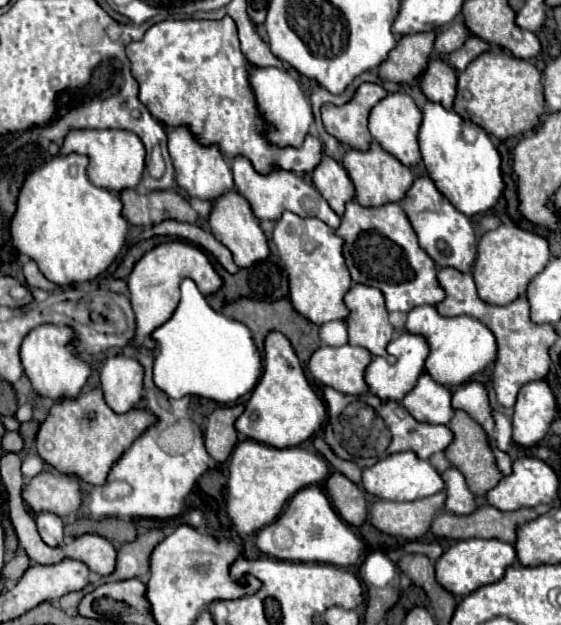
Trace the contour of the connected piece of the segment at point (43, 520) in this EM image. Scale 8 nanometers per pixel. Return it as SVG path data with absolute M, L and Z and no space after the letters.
M39 513L35 515L37 521L37 529L41 539L49 545L49 547L57 547L63 545L63 519L53 515L53 513Z

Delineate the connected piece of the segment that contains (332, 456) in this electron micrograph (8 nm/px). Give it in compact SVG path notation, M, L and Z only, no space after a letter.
M317 435L315 439L313 439L313 445L315 445L315 449L329 461L329 465L333 467L333 469L337 469L339 473L343 473L345 477L349 477L353 483L361 483L361 467L357 465L357 463L353 463L353 461L345 461L345 459L341 459L341 457L337 457L337 453L333 453L333 449L329 449L329 445L325 445L325 439L321 437L321 435Z

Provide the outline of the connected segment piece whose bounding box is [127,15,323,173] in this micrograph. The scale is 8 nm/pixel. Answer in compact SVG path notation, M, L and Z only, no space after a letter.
M225 15L219 21L209 19L167 19L161 23L155 23L141 41L131 41L127 45L127 57L131 61L133 77L139 83L139 99L141 103L151 111L151 115L171 127L187 125L191 133L197 137L199 143L219 145L223 155L247 157L255 171L269 173L273 167L281 167L287 171L313 171L321 161L321 143L317 137L307 135L301 147L285 147L279 149L271 143L267 143L261 137L263 121L259 117L253 91L249 87L249 73L245 67L245 57L239 47L235 21Z

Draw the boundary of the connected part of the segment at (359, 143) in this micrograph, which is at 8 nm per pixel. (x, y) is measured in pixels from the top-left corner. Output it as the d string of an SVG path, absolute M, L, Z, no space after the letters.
M363 83L345 105L323 105L321 117L327 133L341 143L365 151L371 143L367 129L367 117L375 103L379 103L387 91L375 83Z

